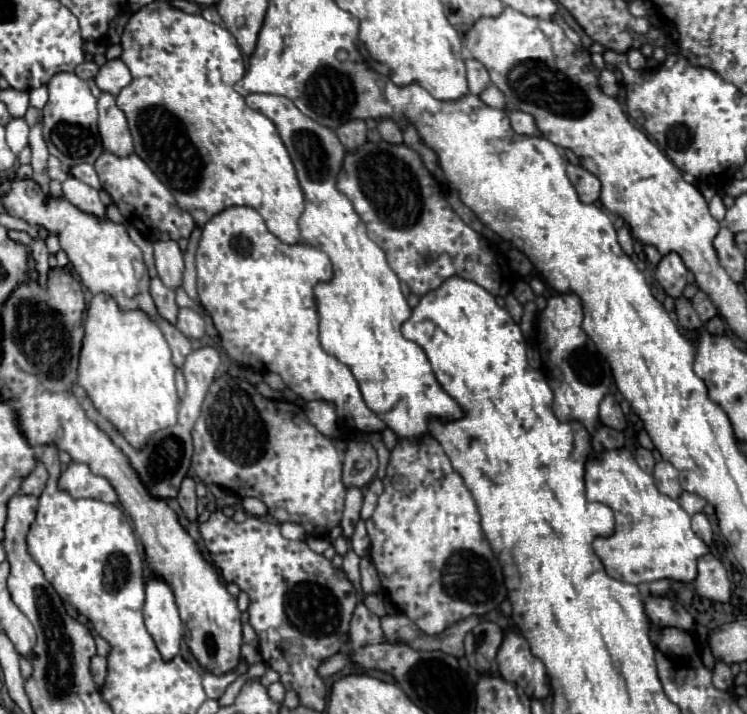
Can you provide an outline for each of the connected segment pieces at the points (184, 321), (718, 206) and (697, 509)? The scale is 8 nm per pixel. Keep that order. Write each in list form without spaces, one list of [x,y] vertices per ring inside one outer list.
[[[179,309],[175,325],[189,339],[201,339],[205,335],[203,317],[199,313],[195,313],[193,309]]]
[[[716,194],[709,202],[709,211],[716,220],[722,221],[724,219],[726,207],[718,194]]]
[[[687,491],[679,497],[679,503],[681,503],[681,507],[683,507],[689,515],[701,513],[701,511],[703,511],[703,507],[707,505],[703,497],[699,497],[699,495],[695,495],[695,493],[687,493]]]

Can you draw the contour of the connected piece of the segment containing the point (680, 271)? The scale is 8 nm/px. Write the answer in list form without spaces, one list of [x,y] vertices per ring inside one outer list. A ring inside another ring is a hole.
[[[667,253],[659,261],[655,277],[657,277],[659,285],[667,291],[667,295],[679,297],[679,295],[683,295],[683,289],[687,285],[687,279],[685,279],[687,277],[687,267],[677,253]]]

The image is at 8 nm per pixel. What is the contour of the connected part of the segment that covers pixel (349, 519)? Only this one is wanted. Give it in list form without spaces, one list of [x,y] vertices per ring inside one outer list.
[[[349,487],[347,489],[347,499],[345,499],[345,509],[343,509],[343,537],[351,537],[355,523],[359,521],[359,511],[361,511],[361,501],[363,501],[363,491],[359,487]]]

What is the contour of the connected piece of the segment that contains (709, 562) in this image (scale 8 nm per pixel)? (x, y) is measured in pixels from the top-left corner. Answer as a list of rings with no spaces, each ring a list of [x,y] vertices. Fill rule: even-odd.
[[[713,553],[699,557],[697,577],[693,585],[701,597],[707,597],[711,601],[725,603],[731,597],[731,581],[727,569],[723,567],[721,559],[715,557]]]

